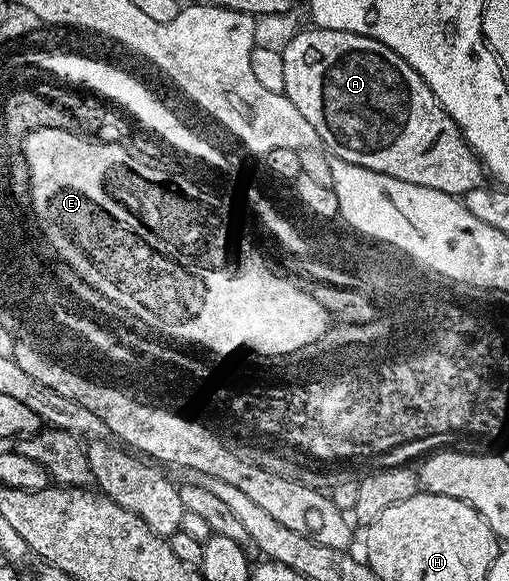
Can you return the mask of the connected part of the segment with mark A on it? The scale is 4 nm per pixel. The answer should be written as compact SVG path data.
M309 28L300 30L286 46L281 46L280 50L284 61L284 94L287 99L296 105L301 115L304 115L309 123L312 123L321 144L333 156L344 159L348 163L356 163L360 167L368 167L368 171L380 171L380 175L392 175L392 179L404 179L404 183L416 183L420 187L432 187L432 191L444 191L456 198L461 198L463 194L484 185L482 162L471 151L469 143L464 139L461 131L458 130L458 124L444 111L444 107L436 99L436 95L428 87L428 83L424 83L421 75L407 61L400 59L400 55L396 55L396 51L392 51L392 47L380 43L375 37L356 35L352 31Z

